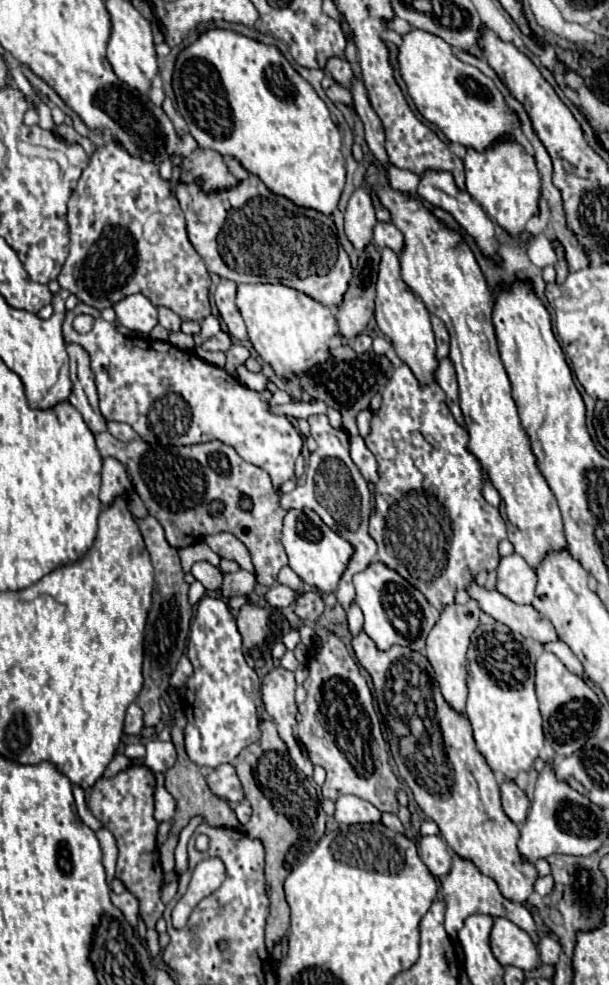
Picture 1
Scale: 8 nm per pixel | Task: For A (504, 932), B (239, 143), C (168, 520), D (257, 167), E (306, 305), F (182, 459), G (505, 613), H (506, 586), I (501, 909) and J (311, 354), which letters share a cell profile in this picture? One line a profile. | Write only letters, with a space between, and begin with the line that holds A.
A
B D
C F
E J
G
H
I

